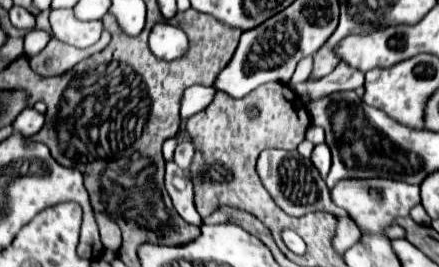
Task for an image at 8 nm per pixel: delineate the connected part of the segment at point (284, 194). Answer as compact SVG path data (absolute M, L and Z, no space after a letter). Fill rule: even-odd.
M267 148L259 154L257 158L257 174L271 194L271 198L277 202L277 206L289 214L289 216L305 216L309 212L325 210L335 216L347 216L347 212L331 202L329 188L325 180L321 178L319 170L313 166L311 160L303 158L299 152L287 152L287 150L277 150L277 148Z

